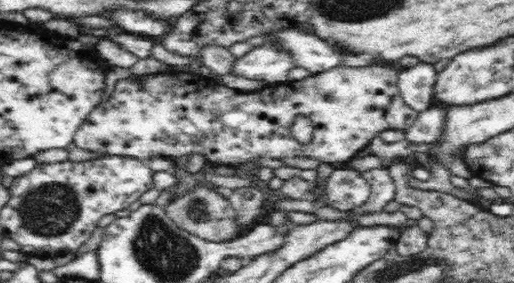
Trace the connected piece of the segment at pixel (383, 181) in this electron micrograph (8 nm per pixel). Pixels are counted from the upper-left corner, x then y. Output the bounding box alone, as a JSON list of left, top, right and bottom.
[358,168,396,214]

